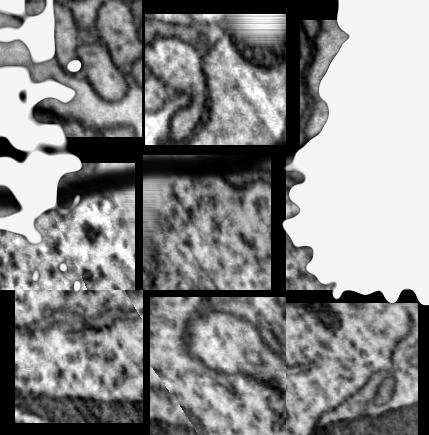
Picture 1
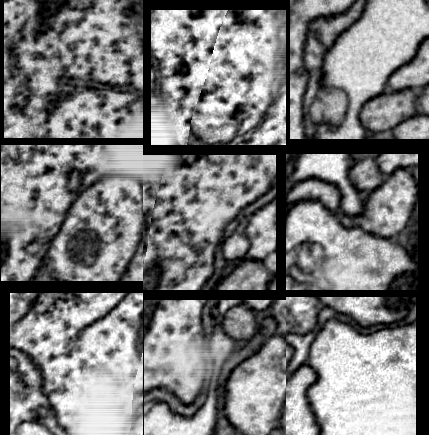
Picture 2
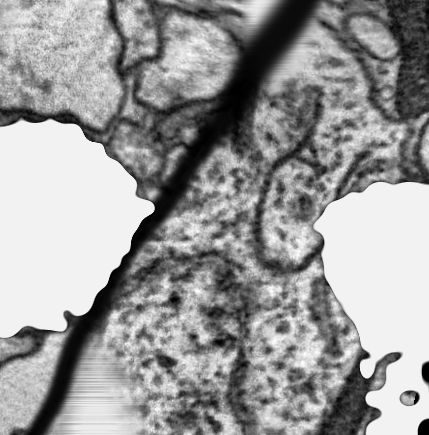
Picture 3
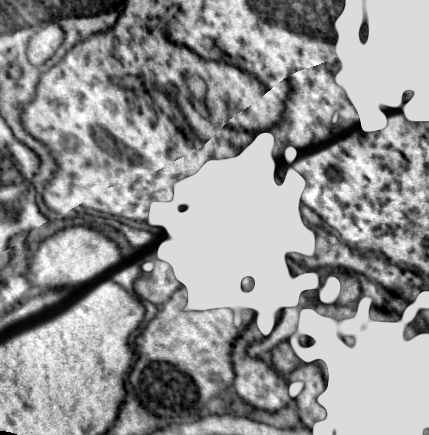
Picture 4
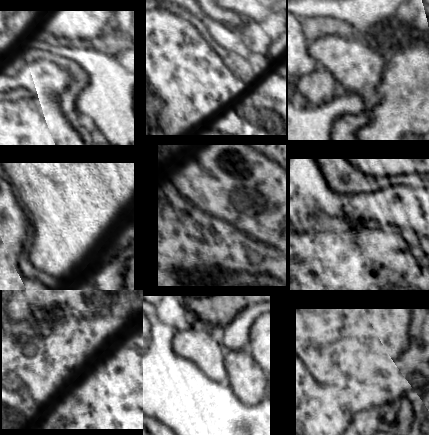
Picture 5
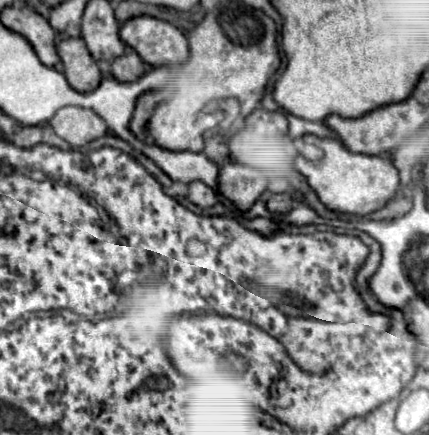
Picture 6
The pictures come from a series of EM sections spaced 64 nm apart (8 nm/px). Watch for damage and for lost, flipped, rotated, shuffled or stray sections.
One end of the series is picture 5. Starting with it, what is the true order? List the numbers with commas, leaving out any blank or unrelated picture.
5, 2, 6, 3, 4, 1

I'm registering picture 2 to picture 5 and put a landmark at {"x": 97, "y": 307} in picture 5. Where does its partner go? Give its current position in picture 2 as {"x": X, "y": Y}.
{"x": 174, "y": 94}

